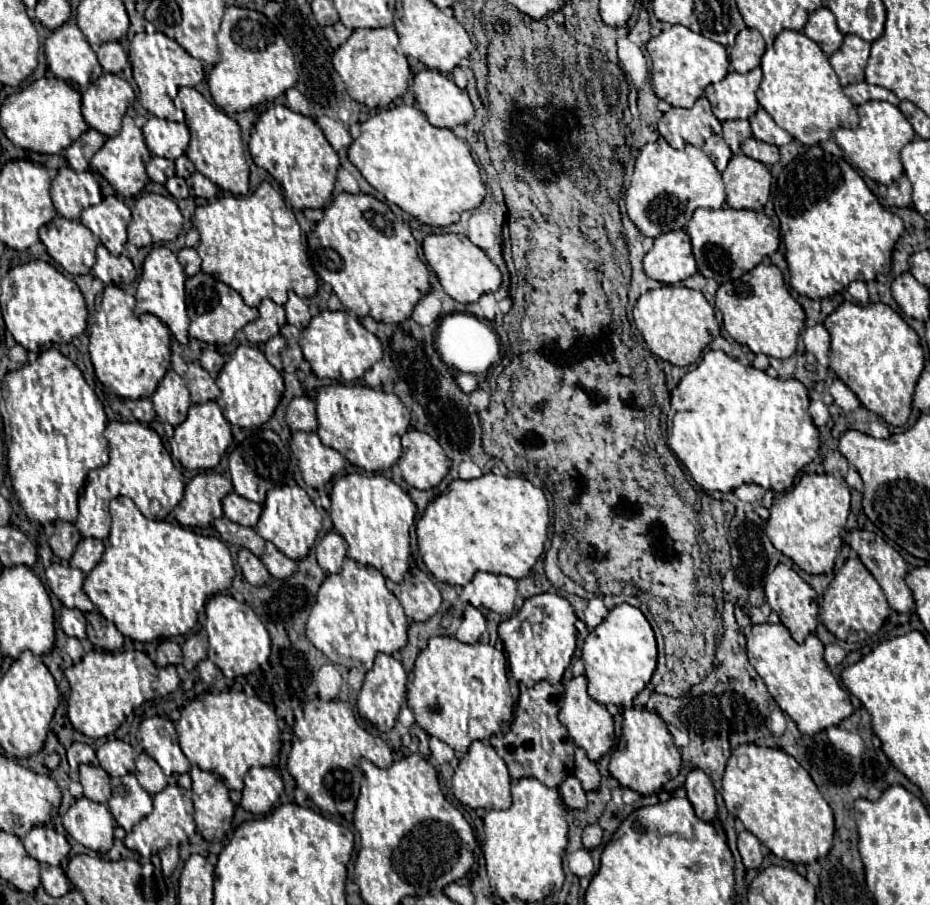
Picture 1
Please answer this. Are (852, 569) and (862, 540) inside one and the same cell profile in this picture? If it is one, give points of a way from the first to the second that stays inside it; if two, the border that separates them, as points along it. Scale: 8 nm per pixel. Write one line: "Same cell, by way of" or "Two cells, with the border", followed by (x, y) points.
Two cells, with the border (853, 554), (858, 555), (865, 568), (873, 574), (879, 586), (883, 589), (892, 611)

